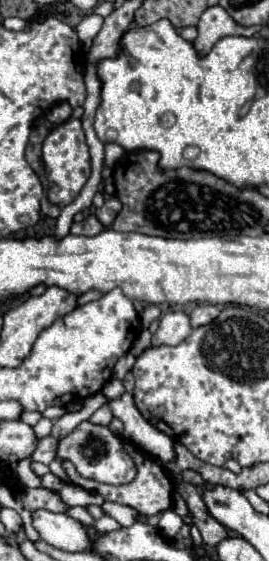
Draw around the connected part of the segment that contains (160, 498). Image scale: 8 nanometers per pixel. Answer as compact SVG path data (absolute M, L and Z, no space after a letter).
M124 442L124 450L130 452L130 456L132 456L132 460L136 462L136 468L138 468L138 474L136 474L136 478L134 478L130 484L110 486L110 484L98 484L98 482L94 482L94 480L82 478L82 476L76 472L74 464L70 464L70 460L64 460L64 462L62 462L62 468L64 468L64 472L68 474L68 478L70 478L72 484L78 484L78 486L82 486L84 490L90 490L90 492L98 492L104 500L130 506L130 508L134 508L138 514L144 514L144 516L158 516L160 512L168 510L168 508L172 506L174 484L172 484L172 480L164 474L162 466L160 466L156 460L150 460L148 456L144 456L142 452L138 452L130 442Z

